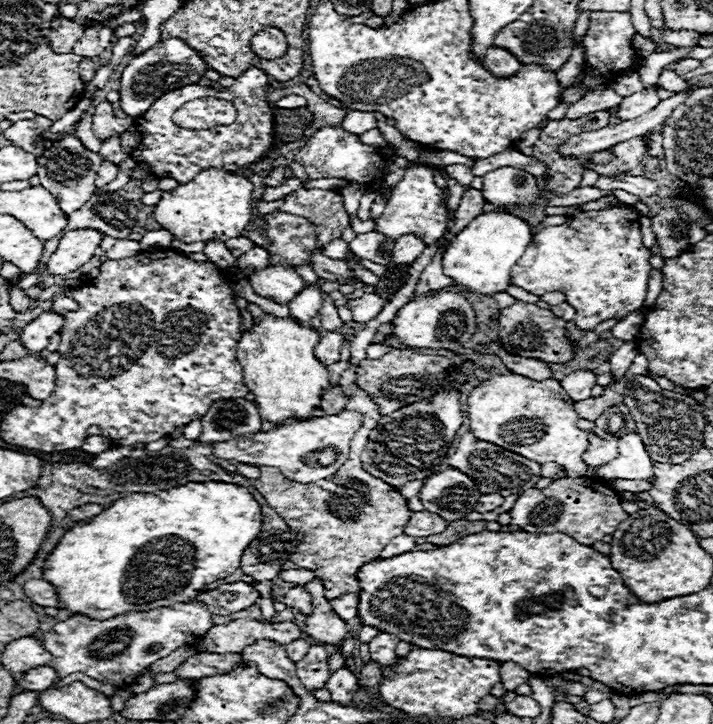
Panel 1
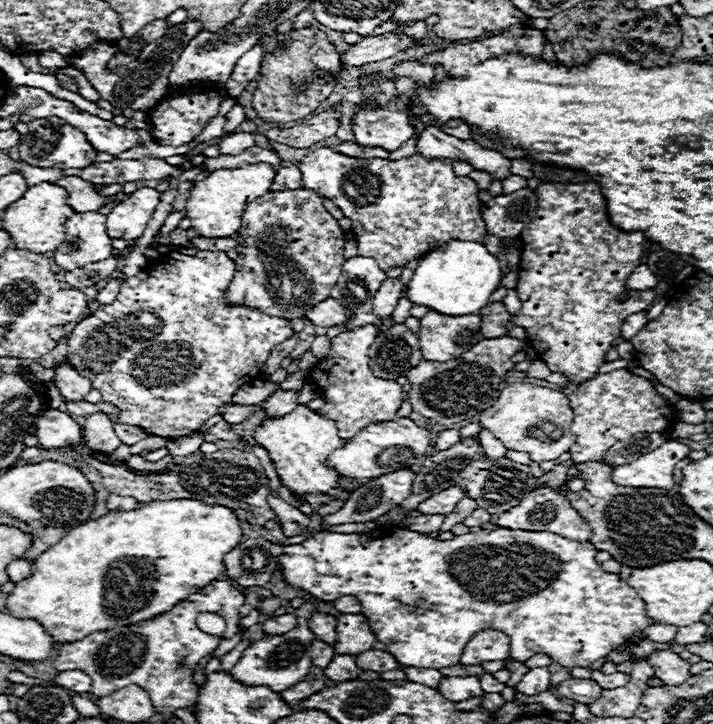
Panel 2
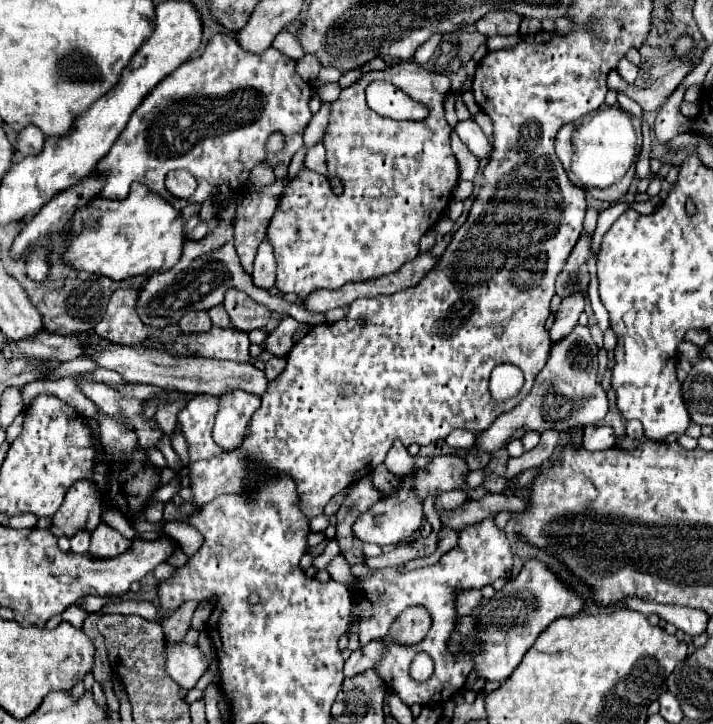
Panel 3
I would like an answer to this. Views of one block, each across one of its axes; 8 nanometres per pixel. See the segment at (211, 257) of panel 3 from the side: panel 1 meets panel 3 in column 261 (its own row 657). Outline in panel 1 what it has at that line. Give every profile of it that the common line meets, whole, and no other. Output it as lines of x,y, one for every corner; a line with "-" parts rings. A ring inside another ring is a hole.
298,638
298,640
290,642
290,644
286,644
284,650
286,650
286,654
288,654
288,658
290,658
292,662
298,662
298,660
302,660
302,658
306,656
306,652
308,652
308,642
302,640
302,638

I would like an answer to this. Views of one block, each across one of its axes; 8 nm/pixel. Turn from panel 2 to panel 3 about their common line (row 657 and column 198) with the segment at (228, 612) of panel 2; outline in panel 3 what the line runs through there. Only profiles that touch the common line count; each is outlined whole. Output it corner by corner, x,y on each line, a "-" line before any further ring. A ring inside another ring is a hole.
216,34
216,36
208,42
208,46
206,46
206,50
204,50
202,56
192,58
192,60
188,60
186,64
182,64
180,68
176,68
176,70
174,70
170,76
166,76
166,78
140,102
140,106
134,110
134,114
132,114
128,126
122,130
122,134
118,136
118,140
114,142
114,146
110,148
110,152
96,164
94,176
96,176
98,180
102,180
100,196
102,196
102,198
110,198
110,200
124,198
124,196
128,194
128,190
130,190
130,184
132,184
132,182
140,182
142,186
150,188
152,192
158,192
158,194
160,194
166,202
170,202
176,210
182,210
182,208
186,208
188,204
200,204
200,206
202,206
208,198
214,198
214,200
218,200
218,202
224,202
224,200
238,200
238,196
242,196
242,192
248,190
246,180
250,180
250,174
252,174
252,170
254,170
256,166
260,166
260,164
264,164
264,166
270,164
270,168
276,168
278,164
288,164
288,160
302,148
302,132
304,132
306,124
308,124
310,118
312,118
312,112
310,112
310,106
308,106
312,94
314,94
312,84
306,82
306,80
302,80
302,78
298,76
298,72
296,72
296,60
288,58
286,54
282,54
280,50
276,50
274,46
266,48
266,50
260,52
260,54
254,54
254,52
242,50
242,46
238,44
238,40
236,40
234,36
230,36
230,34
-
272,132
282,132
282,134
286,136
286,146
284,146
284,150
282,150
280,154
276,154
276,156
272,156
272,160
268,160
268,158
266,158
266,152
264,152
264,144
266,144
266,140
268,140
268,136
270,136
-
180,168
188,170
188,172
198,180
198,188
196,188
194,196
188,198
188,200
178,200
178,198
174,198
170,192
166,192
166,188
164,188
164,176
166,176
170,170
180,170

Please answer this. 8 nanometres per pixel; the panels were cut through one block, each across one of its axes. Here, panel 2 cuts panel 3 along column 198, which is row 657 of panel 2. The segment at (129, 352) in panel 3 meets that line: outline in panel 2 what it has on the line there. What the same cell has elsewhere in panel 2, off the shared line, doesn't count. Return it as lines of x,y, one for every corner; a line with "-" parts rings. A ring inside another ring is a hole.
366,650
356,656
356,664
358,664
358,668
372,670
372,672
386,672
386,670
400,668
396,658
384,650

